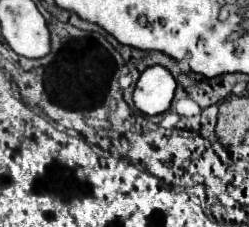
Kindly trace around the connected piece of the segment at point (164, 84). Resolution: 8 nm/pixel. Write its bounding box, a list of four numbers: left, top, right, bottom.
[134,65,176,115]

